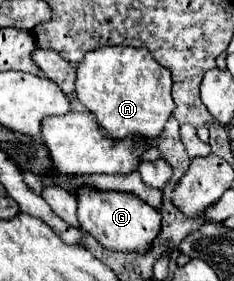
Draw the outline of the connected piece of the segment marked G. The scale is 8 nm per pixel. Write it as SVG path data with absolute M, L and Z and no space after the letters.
M89 186L77 190L77 216L81 230L89 232L101 246L117 252L145 250L149 242L159 234L159 226L161 226L159 210L147 206L141 198L129 192L95 190Z

